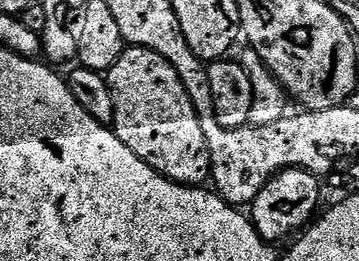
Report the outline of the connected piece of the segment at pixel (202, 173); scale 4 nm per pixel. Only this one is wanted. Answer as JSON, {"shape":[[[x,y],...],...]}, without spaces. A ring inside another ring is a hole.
{"shape":[[[129,45],[107,69],[106,81],[112,94],[111,129],[130,148],[132,157],[140,158],[171,182],[200,186],[209,181],[211,166],[200,117],[176,67],[158,52]]]}

